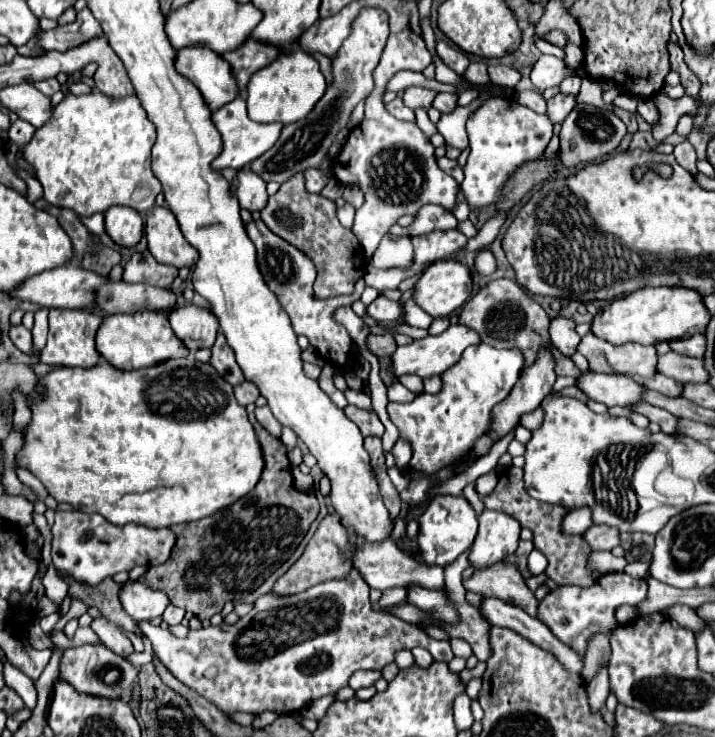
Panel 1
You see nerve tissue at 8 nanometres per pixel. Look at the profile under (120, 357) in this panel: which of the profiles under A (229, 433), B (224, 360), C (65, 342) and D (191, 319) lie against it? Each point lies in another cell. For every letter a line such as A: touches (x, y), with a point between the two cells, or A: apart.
A: touches (143, 367)
B: apart
C: touches (95, 339)
D: touches (176, 334)

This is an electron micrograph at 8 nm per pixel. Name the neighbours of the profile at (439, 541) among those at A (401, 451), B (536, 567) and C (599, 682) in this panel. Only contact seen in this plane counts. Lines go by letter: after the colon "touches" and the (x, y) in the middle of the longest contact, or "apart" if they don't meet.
A: apart
B: apart
C: apart

